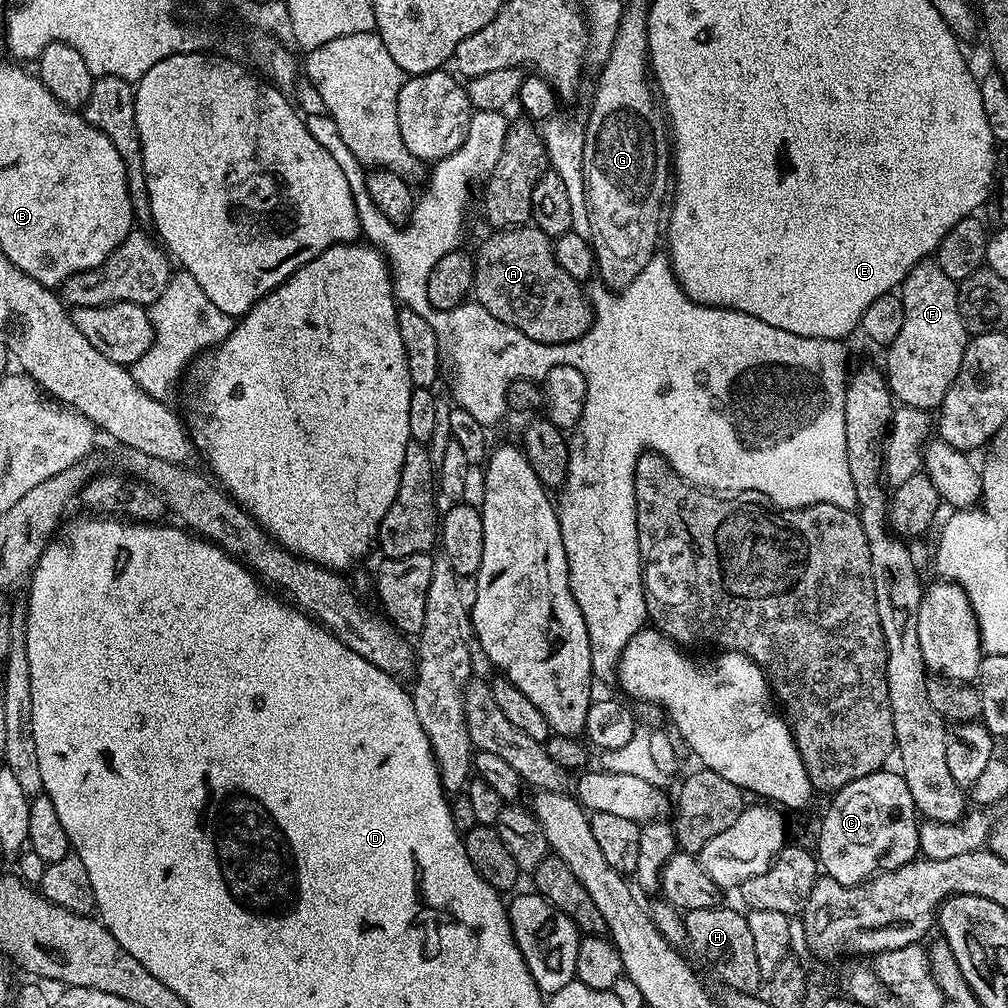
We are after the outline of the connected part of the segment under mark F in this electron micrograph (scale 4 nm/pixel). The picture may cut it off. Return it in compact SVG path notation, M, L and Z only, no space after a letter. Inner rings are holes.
M929 258L914 265L898 289L904 317L898 338L886 348L886 375L888 389L903 407L939 409L946 398L946 390L950 390L954 378L958 378L970 333L958 310L957 287L957 281L942 274L935 259Z

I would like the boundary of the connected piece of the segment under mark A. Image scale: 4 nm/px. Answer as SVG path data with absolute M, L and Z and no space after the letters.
M529 222L515 228L501 228L491 233L474 252L476 273L472 283L475 303L485 308L494 318L501 320L506 326L514 326L522 330L536 342L543 344L565 344L577 340L586 334L592 325L592 301L587 291L583 292L581 281L570 278L562 266L556 261L556 249L553 237L548 236L535 224Z

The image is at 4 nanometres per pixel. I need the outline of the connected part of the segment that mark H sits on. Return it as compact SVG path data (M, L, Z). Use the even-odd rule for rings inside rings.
M721 906L719 908L707 908L706 910L690 910L683 913L684 925L686 926L686 944L692 947L692 952L721 980L721 985L733 988L739 992L759 993L762 988L756 951L754 950L754 938L750 935L748 917L742 911L735 912L732 908Z

